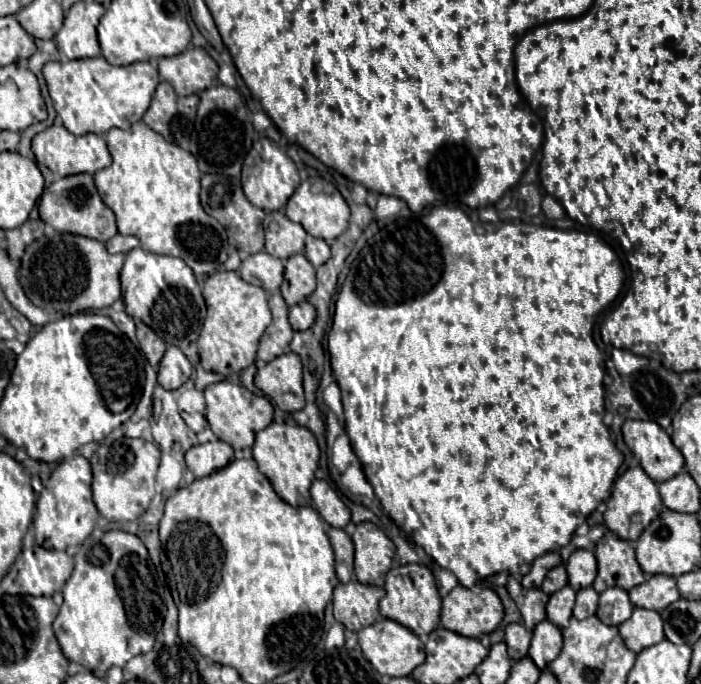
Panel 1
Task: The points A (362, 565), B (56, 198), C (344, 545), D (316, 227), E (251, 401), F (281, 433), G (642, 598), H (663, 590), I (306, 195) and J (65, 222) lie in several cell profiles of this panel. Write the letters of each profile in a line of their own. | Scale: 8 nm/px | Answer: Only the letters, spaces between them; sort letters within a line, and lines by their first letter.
A
B J
C
D I
E
F
G H

